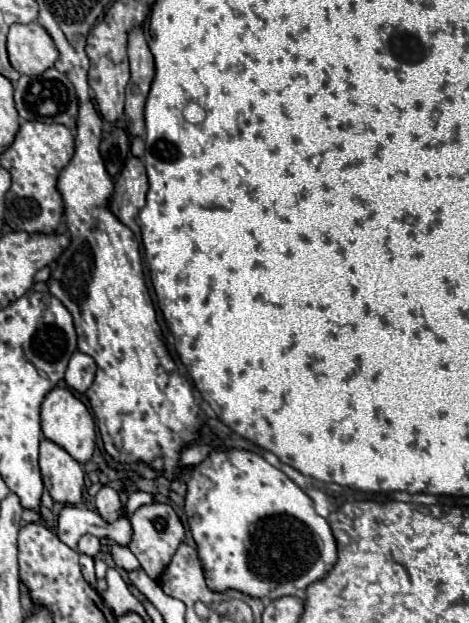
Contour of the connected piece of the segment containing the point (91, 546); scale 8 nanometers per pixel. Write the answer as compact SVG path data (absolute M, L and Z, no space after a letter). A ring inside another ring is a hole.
M85 534L85 536L79 540L79 552L87 554L87 556L97 556L99 550L101 550L101 540L99 540L97 536Z

